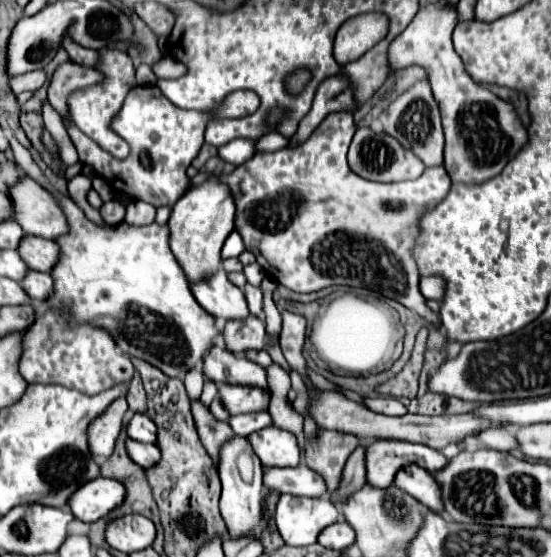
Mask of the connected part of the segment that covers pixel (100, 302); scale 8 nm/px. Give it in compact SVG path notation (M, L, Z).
M57 195L57 199L61 205L65 205L65 213L69 213L69 225L73 225L73 233L57 241L61 245L61 253L65 253L65 261L61 261L57 271L51 273L51 277L57 281L57 299L53 297L53 301L39 305L35 313L43 313L47 307L67 307L73 315L73 323L93 321L95 325L105 325L113 333L113 339L123 353L149 361L169 377L183 377L189 369L193 369L193 365L197 365L197 361L203 359L219 329L215 319L195 301L189 291L185 271L169 247L169 227L159 223L145 227L131 227L127 223L99 227L89 221L69 197Z

